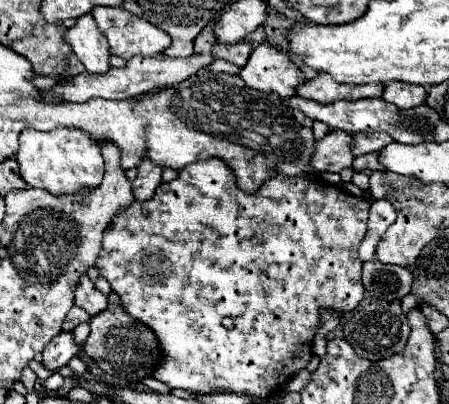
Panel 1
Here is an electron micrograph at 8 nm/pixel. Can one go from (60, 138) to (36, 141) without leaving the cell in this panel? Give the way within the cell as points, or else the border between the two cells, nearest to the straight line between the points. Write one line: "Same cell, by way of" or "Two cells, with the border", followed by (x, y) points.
Same cell, by way of (36, 140)

